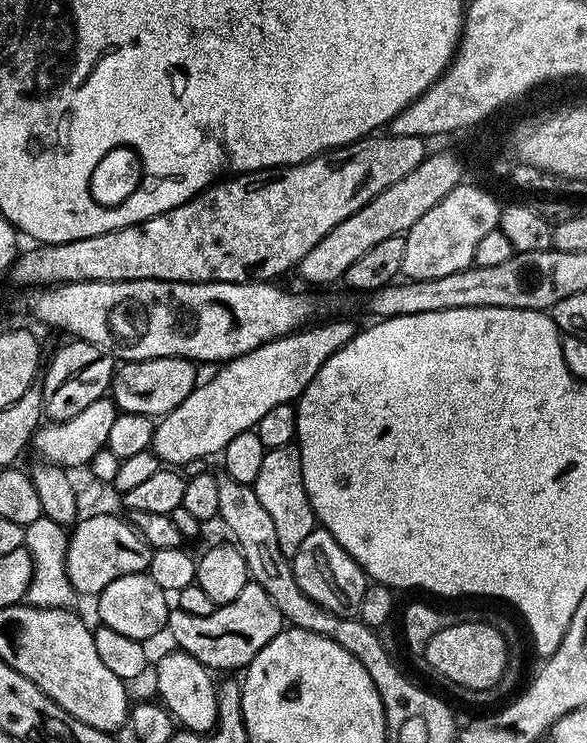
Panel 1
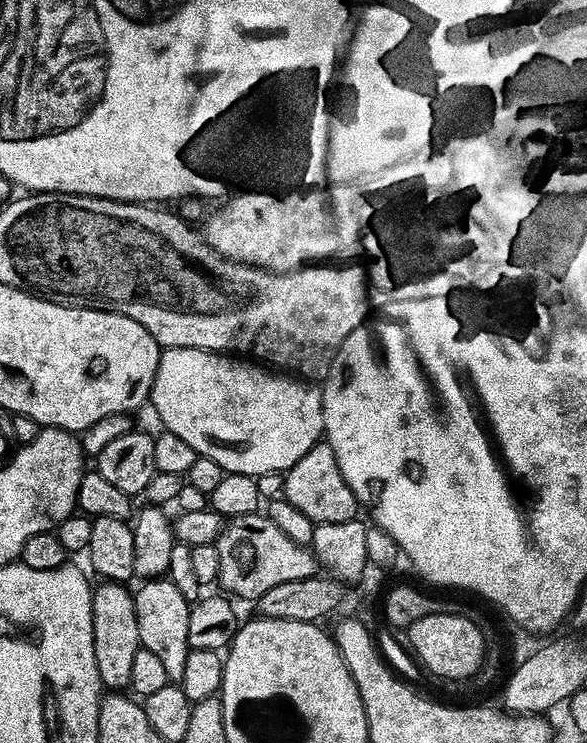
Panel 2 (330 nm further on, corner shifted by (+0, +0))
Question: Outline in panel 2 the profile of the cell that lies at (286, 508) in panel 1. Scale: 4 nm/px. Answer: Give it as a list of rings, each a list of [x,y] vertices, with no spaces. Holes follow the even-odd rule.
[[[326,442],[315,444],[294,466],[283,473],[283,499],[290,502],[290,506],[298,506],[306,518],[310,518],[315,525],[326,522],[350,522],[357,519],[358,505],[354,490],[342,478],[342,470],[338,470],[338,458],[334,458],[334,450]]]

